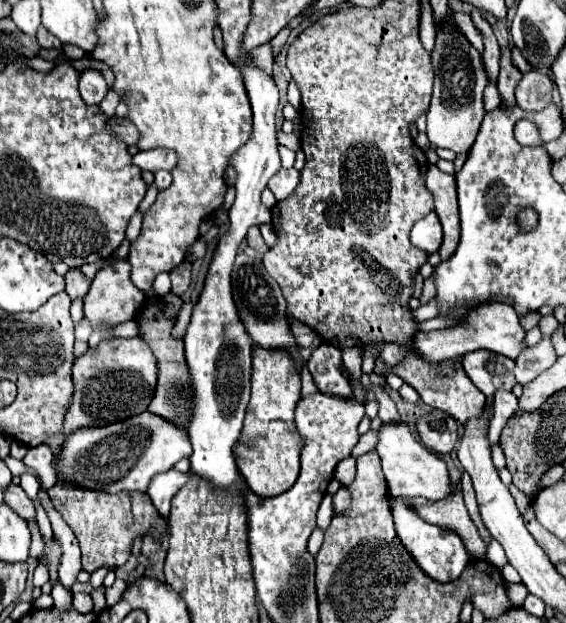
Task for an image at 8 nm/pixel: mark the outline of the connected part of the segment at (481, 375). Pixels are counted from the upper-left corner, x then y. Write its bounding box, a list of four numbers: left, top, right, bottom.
[461,349,515,395]

